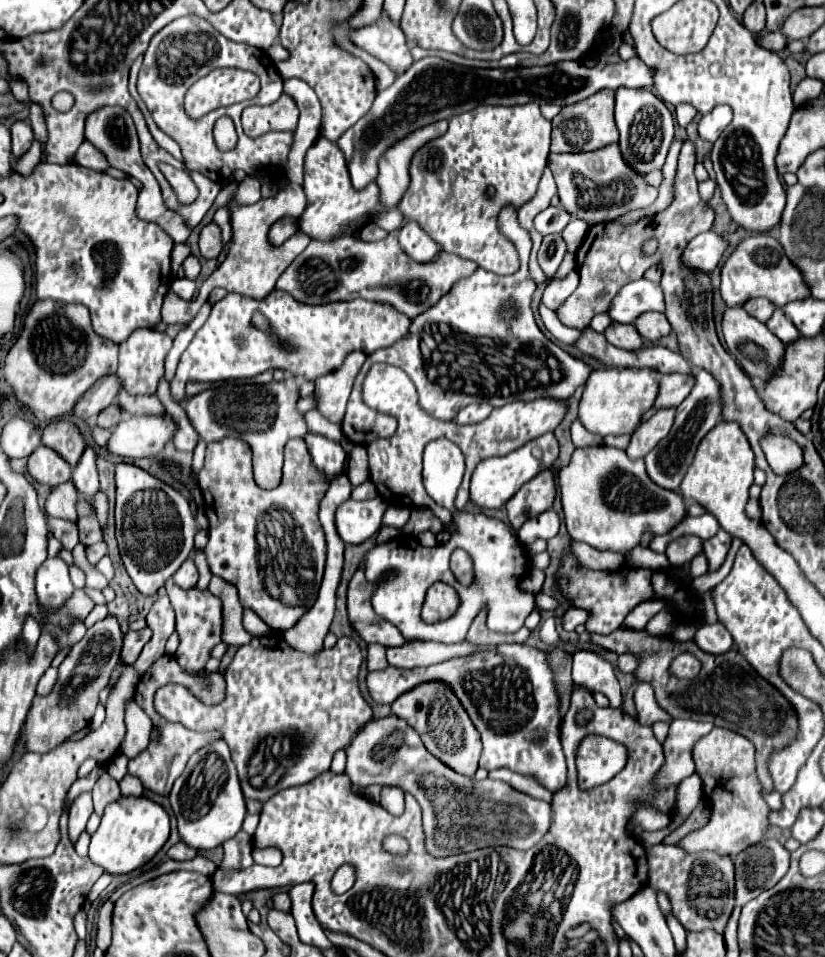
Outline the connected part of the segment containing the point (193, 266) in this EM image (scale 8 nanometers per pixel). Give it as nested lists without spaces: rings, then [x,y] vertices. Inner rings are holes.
[[[187,256],[185,262],[183,262],[183,270],[185,270],[185,278],[195,280],[195,278],[199,276],[199,270],[201,270],[199,258],[195,258],[195,256]]]

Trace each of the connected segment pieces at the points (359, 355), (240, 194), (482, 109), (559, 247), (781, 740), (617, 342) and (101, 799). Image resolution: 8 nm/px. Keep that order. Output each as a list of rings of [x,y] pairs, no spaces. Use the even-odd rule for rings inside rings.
[[[351,352],[351,356],[345,358],[345,364],[335,370],[333,374],[327,374],[319,380],[315,380],[315,400],[317,410],[331,422],[341,424],[345,416],[345,406],[355,382],[355,376],[359,374],[361,366],[365,362],[363,352]]]
[[[248,175],[241,183],[235,194],[235,202],[239,205],[251,205],[261,199],[261,194],[257,194],[257,180],[252,175]]]
[[[537,104],[523,106],[477,106],[477,108],[453,116],[449,130],[441,138],[425,144],[411,162],[411,188],[399,202],[399,210],[405,218],[419,222],[419,226],[445,250],[461,258],[473,260],[477,266],[495,274],[515,274],[519,270],[519,254],[513,242],[497,228],[497,218],[503,206],[517,208],[535,196],[535,188],[543,176],[549,156],[551,122],[543,118]],[[493,186],[495,194],[489,196],[487,188]]]
[[[561,234],[545,236],[543,244],[539,248],[539,264],[545,272],[545,276],[549,276],[549,278],[555,276],[563,256],[565,256],[565,240],[561,238]]]
[[[617,628],[607,636],[591,634],[591,640],[599,648],[615,654],[637,654],[639,666],[633,672],[635,680],[651,684],[655,690],[657,704],[673,718],[691,718],[699,722],[711,722],[715,726],[735,730],[741,736],[749,738],[757,750],[757,758],[755,758],[757,776],[767,792],[773,790],[773,782],[767,772],[767,760],[773,752],[783,750],[795,738],[797,718],[789,702],[781,696],[781,692],[773,688],[767,680],[763,680],[735,648],[731,648],[723,656],[711,656],[699,650],[699,646],[693,644],[691,640],[677,644],[677,642],[671,642],[667,636],[649,636],[645,630],[633,632],[625,628]],[[681,652],[693,654],[701,662],[701,672],[693,680],[677,678],[669,670],[671,662]]]
[[[613,322],[605,330],[605,338],[615,348],[623,348],[623,350],[639,350],[641,344],[643,344],[643,340],[641,340],[641,336],[639,336],[639,332],[635,330],[633,324],[617,324],[617,322]]]
[[[105,772],[93,786],[93,804],[95,804],[95,812],[99,816],[103,816],[103,808],[109,802],[115,802],[121,796],[119,792],[119,784]]]

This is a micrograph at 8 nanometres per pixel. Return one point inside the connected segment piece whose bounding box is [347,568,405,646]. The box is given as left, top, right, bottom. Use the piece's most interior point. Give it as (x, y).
(371, 628)

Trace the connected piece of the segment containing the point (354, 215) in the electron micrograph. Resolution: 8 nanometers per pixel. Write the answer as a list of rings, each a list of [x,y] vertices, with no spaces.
[[[307,164],[305,166],[305,186],[303,188],[305,188],[309,204],[307,204],[307,210],[303,212],[303,216],[299,218],[299,228],[301,228],[301,232],[305,232],[311,238],[333,240],[345,230],[357,232],[359,230],[357,220],[361,216],[373,218],[377,212],[383,210],[383,206],[379,204],[377,184],[369,184],[365,190],[357,192],[351,186],[349,174],[347,174],[345,182],[341,182],[341,178],[337,174],[339,174],[337,164]]]

